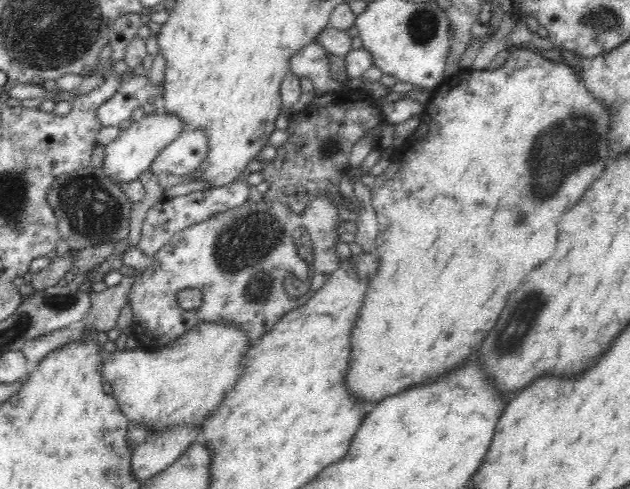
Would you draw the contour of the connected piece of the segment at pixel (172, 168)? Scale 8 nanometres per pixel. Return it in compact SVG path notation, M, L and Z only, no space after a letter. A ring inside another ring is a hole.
M197 126L185 128L179 135L163 147L153 158L149 169L156 177L161 173L179 178L197 171L209 155L207 132Z

